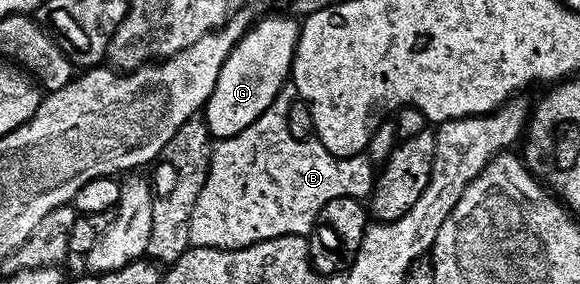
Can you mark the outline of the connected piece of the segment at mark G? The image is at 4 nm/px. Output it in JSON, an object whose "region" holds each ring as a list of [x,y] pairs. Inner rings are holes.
{"region":[[[269,18],[266,22],[258,21],[249,33],[237,43],[231,56],[225,62],[217,87],[203,111],[210,135],[214,139],[224,140],[239,136],[263,112],[271,106],[286,89],[291,78],[293,56],[297,51],[298,23],[289,18]]]}

